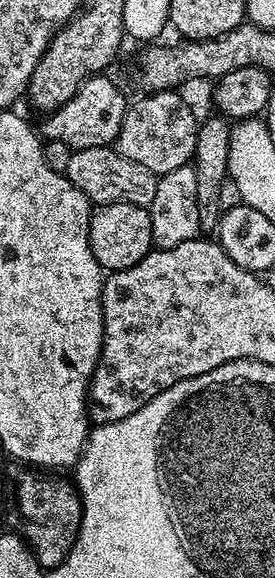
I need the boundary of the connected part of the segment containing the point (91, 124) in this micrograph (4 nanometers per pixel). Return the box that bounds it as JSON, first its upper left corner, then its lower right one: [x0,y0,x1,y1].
[39,75,127,150]

